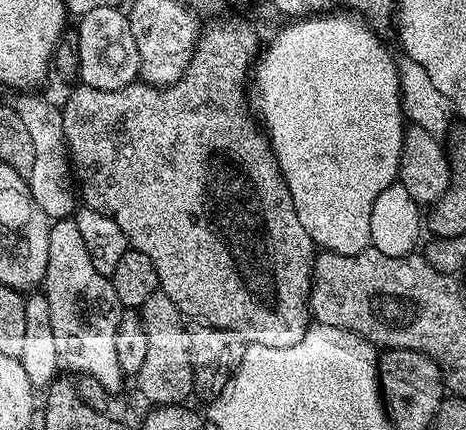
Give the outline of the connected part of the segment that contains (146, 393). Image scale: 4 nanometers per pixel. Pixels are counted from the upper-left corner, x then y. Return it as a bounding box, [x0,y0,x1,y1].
[135,293,194,406]

